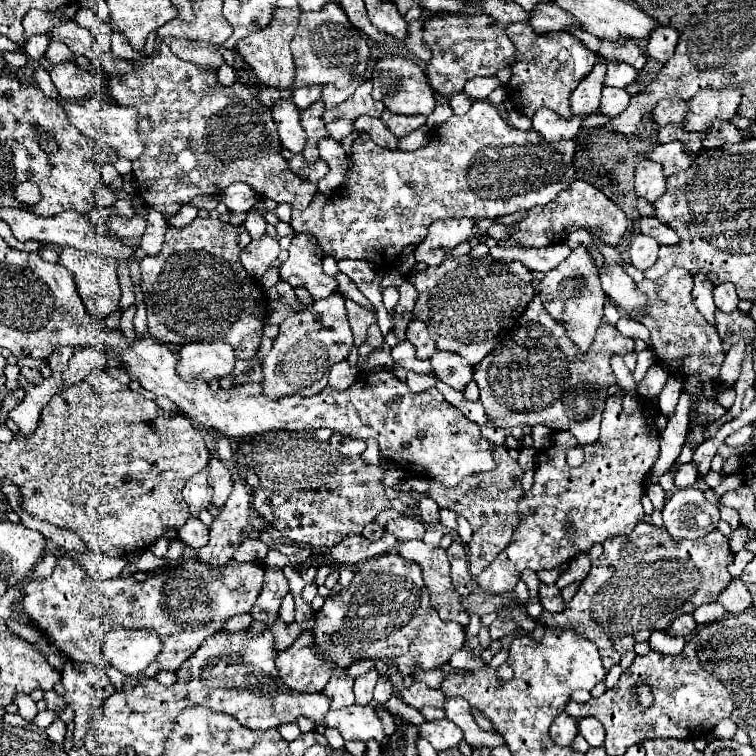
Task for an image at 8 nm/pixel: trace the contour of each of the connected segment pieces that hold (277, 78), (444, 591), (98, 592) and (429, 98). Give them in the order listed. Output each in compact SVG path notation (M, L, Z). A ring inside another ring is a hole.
M276 8L272 14L270 26L264 30L258 30L254 34L248 34L242 42L236 44L236 50L242 54L242 58L254 68L256 76L274 88L286 88L294 82L294 60L290 52L290 40L296 32L298 18L300 18L300 8Z
M408 540L398 544L398 554L422 568L424 584L438 616L442 620L452 620L468 626L468 614L462 610L460 596L452 586L446 550L442 550L440 546L428 546L422 540Z
M60 556L50 578L46 578L42 582L26 584L24 608L26 608L26 614L30 616L30 620L56 642L56 646L60 648L60 652L66 658L75 662L92 662L96 666L101 666L106 670L106 674L116 690L126 691L134 688L144 674L148 678L154 678L160 670L176 671L176 668L184 660L188 660L198 650L198 646L202 646L202 642L208 636L212 636L214 632L220 632L224 628L222 622L226 622L234 614L250 612L250 608L254 606L254 600L258 598L258 594L262 590L262 576L264 576L264 568L260 564L244 564L244 562L234 560L234 562L226 562L226 566L210 568L210 566L202 566L202 562L198 562L198 560L184 560L182 564L148 574L148 578L144 582L136 582L134 578L120 578L120 576L110 578L110 580L96 580L96 578L88 576L76 560ZM114 624L122 624L128 628L152 628L160 634L160 640L162 640L160 656L154 658L156 660L146 670L138 672L138 676L124 674L118 668L114 668L108 660L104 660L102 644L100 646L102 639L98 640L98 638L100 638L100 634L104 638L104 630L108 630Z
M386 56L386 58L380 58L378 64L382 64L382 70L372 76L372 84L374 84L372 98L374 100L382 100L384 106L394 114L428 116L434 110L434 106L436 106L434 92L426 80L424 70L416 62L400 58L400 56Z

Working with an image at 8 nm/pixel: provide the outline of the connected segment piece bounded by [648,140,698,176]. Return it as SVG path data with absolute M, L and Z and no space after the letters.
M678 140L670 144L658 144L652 152L648 152L650 160L656 160L664 166L664 176L672 176L678 170L690 168L696 156L698 154L686 154L686 146L682 146L682 142Z

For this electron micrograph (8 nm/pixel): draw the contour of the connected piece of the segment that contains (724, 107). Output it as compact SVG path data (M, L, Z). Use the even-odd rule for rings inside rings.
M730 86L722 90L700 90L690 100L690 112L686 114L686 130L706 130L716 120L732 120L742 100L742 88Z

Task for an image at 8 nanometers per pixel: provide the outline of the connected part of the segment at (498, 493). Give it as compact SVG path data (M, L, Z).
M496 446L494 448L494 460L498 466L490 472L480 472L476 476L466 478L456 488L444 488L436 482L430 482L428 496L444 508L450 508L454 512L460 512L472 526L474 534L468 546L468 564L470 574L480 576L484 568L490 566L490 562L510 546L510 538L514 536L514 526L518 524L518 498L522 498L522 468L516 460L512 460L506 452L506 448Z

